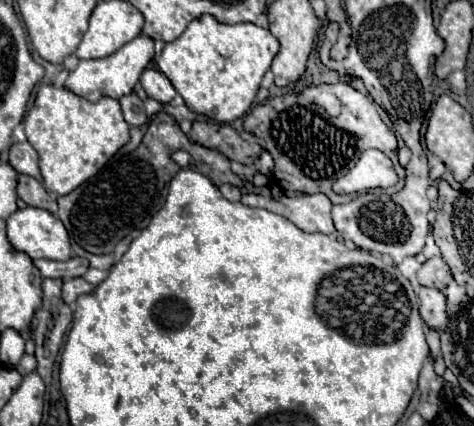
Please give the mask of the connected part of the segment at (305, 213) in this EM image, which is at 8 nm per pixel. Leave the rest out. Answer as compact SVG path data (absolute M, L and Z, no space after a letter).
M243 194L241 202L251 208L265 208L291 220L303 232L333 234L335 226L331 220L331 200L325 194L283 194L281 198Z

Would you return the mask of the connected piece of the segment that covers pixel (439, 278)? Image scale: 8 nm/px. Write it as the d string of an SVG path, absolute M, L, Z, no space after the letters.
M435 256L423 263L417 278L421 284L435 284L435 288L445 288L451 280L451 272L442 257Z

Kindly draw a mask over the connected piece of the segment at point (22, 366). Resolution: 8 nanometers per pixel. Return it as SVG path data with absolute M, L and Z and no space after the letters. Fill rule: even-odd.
M25 353L20 359L16 366L16 370L22 375L27 375L34 371L37 367L37 361L35 356L32 354Z

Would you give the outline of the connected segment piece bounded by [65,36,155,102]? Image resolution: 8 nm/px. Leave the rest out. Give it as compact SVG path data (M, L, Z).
M137 36L131 42L127 42L123 48L119 48L115 54L107 56L107 58L99 58L99 60L81 60L77 64L77 68L69 74L65 86L75 92L77 96L83 96L91 102L97 102L103 96L111 96L111 98L121 98L125 94L131 94L135 84L141 78L141 72L147 68L147 64L151 62L155 50L153 50L153 40L149 36Z

